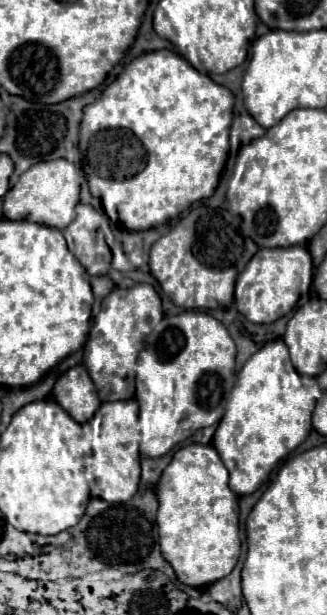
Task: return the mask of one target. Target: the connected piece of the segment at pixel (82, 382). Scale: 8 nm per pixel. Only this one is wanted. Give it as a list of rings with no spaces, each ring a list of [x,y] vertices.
[[[74,366],[60,376],[52,394],[54,400],[80,424],[88,422],[100,408],[98,392],[84,366]]]

